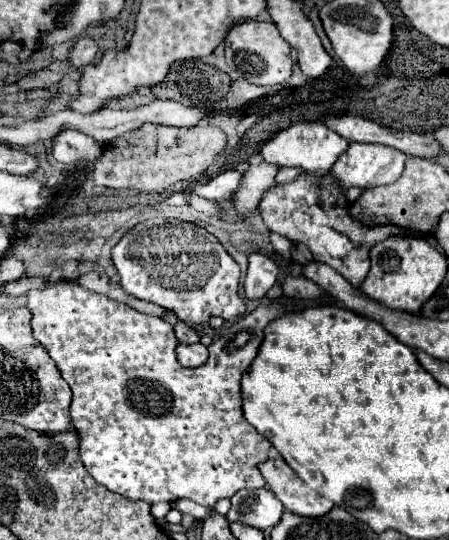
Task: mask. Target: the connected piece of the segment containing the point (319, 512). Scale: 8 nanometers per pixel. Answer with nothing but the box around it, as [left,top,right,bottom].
[258,458,334,518]

